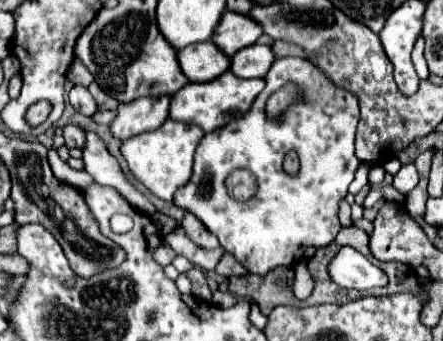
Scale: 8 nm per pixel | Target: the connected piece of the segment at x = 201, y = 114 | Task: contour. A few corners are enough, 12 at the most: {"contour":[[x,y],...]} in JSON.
{"contour":[[264,79],[188,83],[170,101],[174,121],[210,133],[244,115]]}

